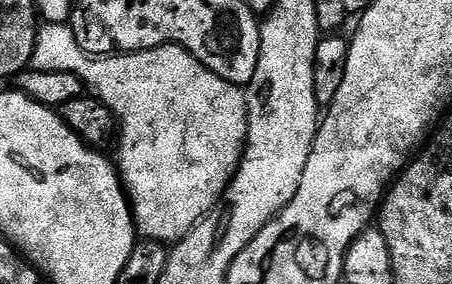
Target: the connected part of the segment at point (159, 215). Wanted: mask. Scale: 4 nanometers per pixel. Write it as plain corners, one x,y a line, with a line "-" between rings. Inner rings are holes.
42,23
38,27
31,68
35,72
75,74
75,78
79,78
85,83
88,95
97,97
99,102
103,102
103,106
107,106
107,110
111,110
111,114
115,114
119,129
119,143
115,148
115,153
117,152
115,163
119,169
121,183
125,186
125,194
129,197
129,207
133,210
133,223
144,239
157,240
160,244
172,246
177,241
182,240
204,216
208,216
217,207
219,198
225,195
226,188
233,181
233,175
237,173
237,168
241,164
241,155
245,152
249,111
245,101
246,93
243,91
242,85
232,84
223,78
219,78
219,74
207,70
207,66
203,66
188,50
179,47
177,44
164,44
158,48
143,50
142,52
123,52
112,56
92,56
87,54
87,50
83,50
83,46
79,46
79,42
69,24

